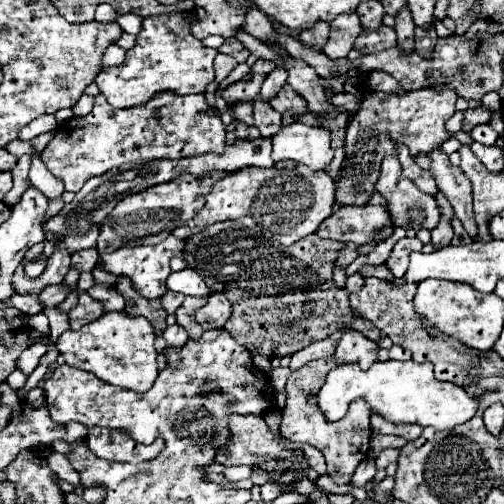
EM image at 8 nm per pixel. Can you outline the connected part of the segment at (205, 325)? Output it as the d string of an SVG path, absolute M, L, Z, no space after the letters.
M212 293L208 303L198 309L194 319L202 325L202 329L220 329L232 315L232 305L224 293Z

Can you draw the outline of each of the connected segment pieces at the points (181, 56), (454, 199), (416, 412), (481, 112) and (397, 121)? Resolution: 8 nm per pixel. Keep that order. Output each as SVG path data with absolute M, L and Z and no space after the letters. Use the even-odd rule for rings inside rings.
M166 13L148 17L142 23L136 45L128 51L120 67L104 67L94 83L112 107L134 107L152 99L156 93L204 93L214 81L216 49L208 49L190 33L192 23L184 13Z
M440 149L430 153L430 159L432 159L430 171L436 177L438 189L452 203L454 215L462 221L468 235L472 235L472 239L476 239L478 225L474 221L474 211L472 211L472 183L470 183L470 179L464 175L464 171L460 167L454 167L448 161L448 155L442 153Z
M378 361L368 371L360 371L356 363L336 367L330 371L322 391L318 393L318 405L328 419L340 421L346 415L348 405L358 397L366 399L374 413L380 413L392 423L430 425L438 431L448 431L470 421L478 409L478 401L472 399L462 387L448 381L438 381L434 377L432 363L414 361Z
M482 103L476 107L476 109L468 109L464 113L464 125L462 125L462 131L470 133L476 125L482 125L482 123L490 123L492 119L492 111L486 109Z
M410 91L406 95L384 95L384 93L372 93L368 99L362 101L360 111L348 121L346 139L344 139L344 151L346 159L342 163L342 173L336 181L336 203L340 205L368 205L374 185L380 177L380 169L376 169L376 163L380 165L384 157L398 155L396 143L404 143L410 147L412 155L430 153L436 147L440 147L444 141L450 139L450 133L446 131L446 121L456 113L454 91ZM356 127L362 127L366 133L356 135Z

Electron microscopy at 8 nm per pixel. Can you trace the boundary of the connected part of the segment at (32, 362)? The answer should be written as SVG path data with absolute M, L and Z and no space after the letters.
M40 337L34 345L30 345L30 347L28 347L20 357L18 357L16 367L18 367L26 377L28 377L28 375L38 367L38 363L40 363L42 355L48 351L46 341L48 341L48 337Z

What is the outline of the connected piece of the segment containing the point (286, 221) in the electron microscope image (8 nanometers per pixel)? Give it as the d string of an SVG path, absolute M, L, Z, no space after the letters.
M278 161L270 169L244 167L222 177L206 195L206 205L184 225L174 229L174 237L188 239L194 233L218 221L242 221L246 227L260 231L266 239L292 245L294 241L314 233L332 213L334 179L326 171L310 171L302 163Z

